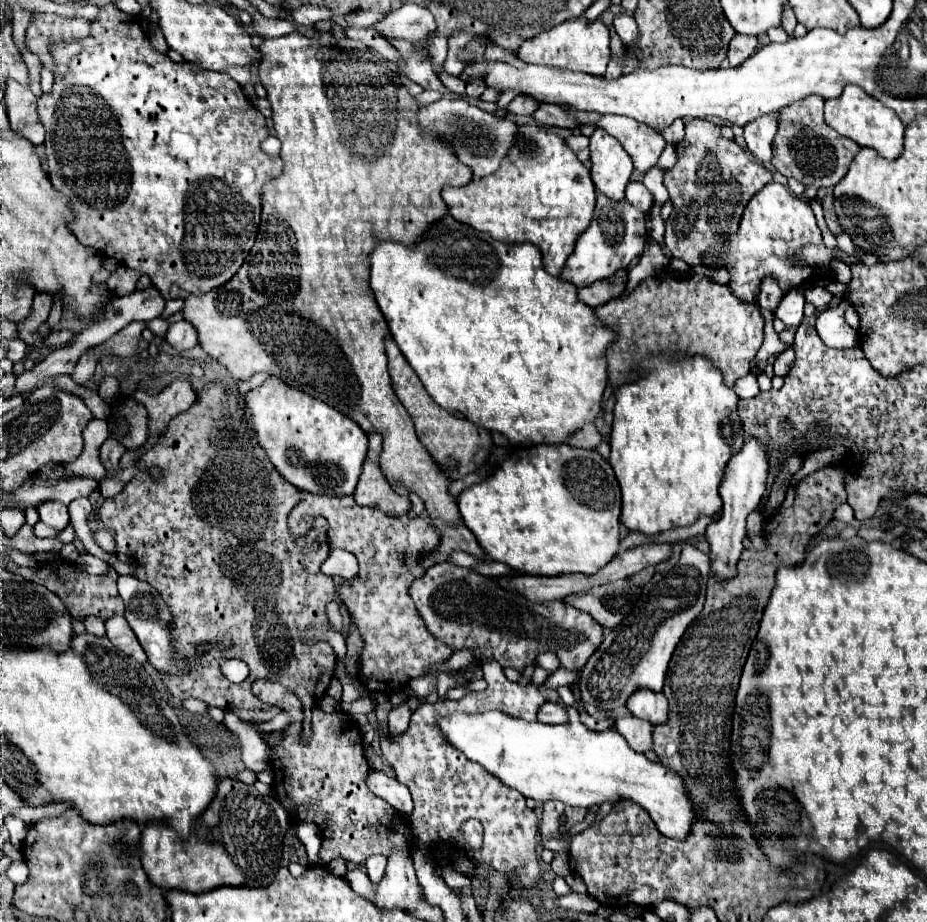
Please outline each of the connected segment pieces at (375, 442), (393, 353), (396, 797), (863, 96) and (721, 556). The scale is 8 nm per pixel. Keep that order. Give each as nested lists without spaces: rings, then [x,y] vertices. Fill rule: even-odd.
[[[369,434],[369,452],[363,464],[363,474],[359,478],[357,490],[353,494],[355,502],[361,506],[379,508],[389,516],[403,516],[409,512],[411,502],[409,498],[397,494],[389,482],[385,480],[379,468],[379,454],[381,454],[381,436]]]
[[[387,338],[385,346],[387,346],[389,374],[391,374],[391,380],[393,380],[393,388],[395,388],[397,396],[399,396],[399,400],[403,402],[403,406],[407,408],[407,412],[411,414],[411,418],[415,422],[415,432],[417,432],[419,440],[429,450],[429,454],[437,460],[437,464],[441,466],[441,470],[451,480],[459,480],[459,478],[471,474],[471,458],[473,458],[473,472],[477,468],[481,468],[485,464],[489,452],[491,452],[491,446],[493,446],[491,434],[485,432],[483,428],[477,428],[473,422],[469,422],[465,418],[455,418],[451,412],[445,412],[439,404],[435,404],[435,400],[423,388],[423,384],[421,384],[419,376],[415,374],[415,370],[409,366],[409,362],[405,360],[405,356],[397,348],[395,340]]]
[[[371,768],[369,776],[367,776],[367,786],[373,794],[387,800],[399,814],[403,814],[403,816],[411,814],[411,810],[413,810],[411,794],[409,794],[407,786],[399,784],[395,778],[389,778],[385,772]]]
[[[849,84],[849,86],[845,86],[845,90],[839,98],[825,102],[825,122],[833,130],[837,130],[841,136],[851,138],[861,148],[867,146],[867,148],[877,150],[887,160],[899,158],[903,154],[903,132],[905,132],[903,122],[899,120],[899,116],[891,108],[883,106],[877,98],[869,96],[859,86]]]
[[[751,438],[739,454],[733,456],[725,470],[725,478],[721,484],[721,500],[723,500],[723,512],[717,522],[711,522],[707,526],[705,538],[711,544],[711,574],[717,574],[717,578],[731,578],[737,572],[737,560],[743,552],[743,538],[747,534],[745,530],[745,518],[757,510],[765,488],[767,488],[767,458],[765,458],[765,448]]]

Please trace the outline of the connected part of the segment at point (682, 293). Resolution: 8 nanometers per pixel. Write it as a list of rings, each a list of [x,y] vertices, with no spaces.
[[[657,272],[655,276],[649,276],[643,280],[629,296],[621,296],[615,300],[609,300],[607,304],[595,308],[599,320],[613,328],[617,334],[613,346],[607,350],[607,362],[609,362],[609,382],[613,386],[623,386],[625,378],[629,374],[637,374],[641,368],[641,362],[645,356],[651,354],[683,354],[683,356],[705,356],[713,362],[717,370],[723,374],[723,382],[733,388],[735,380],[749,374],[751,360],[759,352],[763,344],[763,328],[765,320],[757,308],[757,304],[741,302],[727,284],[717,284],[707,276],[695,274],[689,278],[683,278],[675,272]]]

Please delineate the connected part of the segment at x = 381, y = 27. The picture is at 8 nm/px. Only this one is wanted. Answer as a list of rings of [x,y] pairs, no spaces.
[[[403,4],[401,8],[389,12],[385,18],[371,26],[377,34],[387,40],[409,40],[419,42],[435,34],[435,20],[429,10],[419,4]]]

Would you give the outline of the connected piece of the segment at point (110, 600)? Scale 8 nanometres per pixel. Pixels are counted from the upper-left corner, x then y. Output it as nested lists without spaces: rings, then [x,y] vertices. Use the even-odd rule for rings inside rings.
[[[53,560],[49,564],[39,564],[39,572],[33,572],[33,570],[27,570],[27,568],[19,568],[19,566],[7,566],[11,572],[27,578],[27,580],[35,580],[39,584],[45,584],[51,592],[55,592],[61,602],[69,608],[71,616],[73,618],[79,618],[83,620],[85,616],[93,614],[101,620],[107,620],[115,614],[123,614],[125,608],[123,608],[123,600],[117,592],[117,586],[115,586],[115,580],[117,580],[117,572],[113,568],[109,568],[107,574],[101,574],[101,576],[91,576],[87,572],[83,572],[81,568],[77,568],[75,564],[69,564],[65,560]]]

